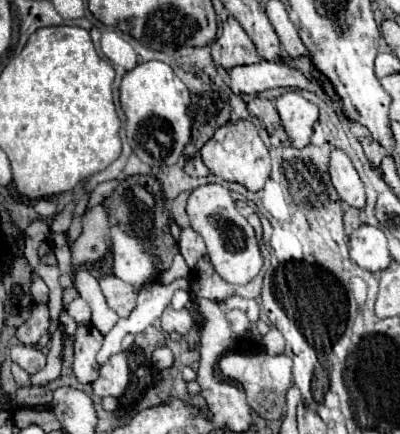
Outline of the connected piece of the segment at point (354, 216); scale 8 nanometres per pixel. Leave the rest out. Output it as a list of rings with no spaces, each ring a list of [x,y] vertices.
[[[347,206],[345,208],[345,214],[343,214],[343,222],[345,222],[345,232],[351,234],[359,224],[361,224],[361,218],[359,218],[359,210],[353,208],[353,206]]]

